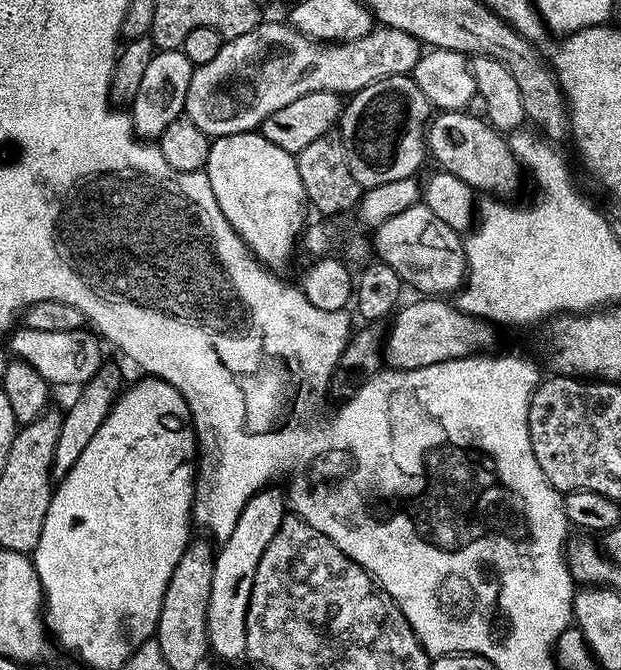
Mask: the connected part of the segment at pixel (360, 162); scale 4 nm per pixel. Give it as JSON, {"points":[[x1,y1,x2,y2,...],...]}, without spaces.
{"points":[[411,75,382,78,352,93,343,105,338,135,346,146,346,162,350,166,350,174,354,174,361,189,417,175,429,119,428,99,422,90,418,90]]}

